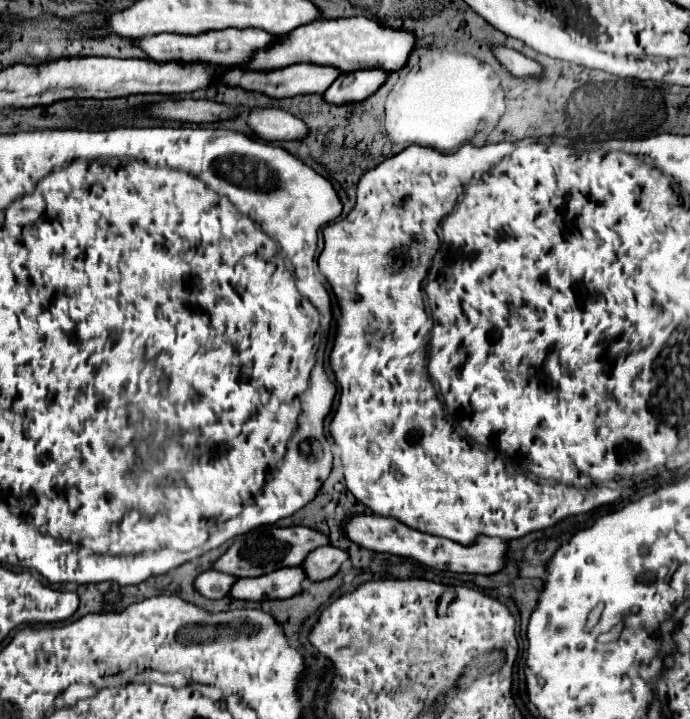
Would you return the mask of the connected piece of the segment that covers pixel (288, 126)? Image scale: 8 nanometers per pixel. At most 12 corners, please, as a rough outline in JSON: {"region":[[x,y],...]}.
{"region":[[254,108],[248,124],[270,142],[304,140],[308,126],[278,108]]}

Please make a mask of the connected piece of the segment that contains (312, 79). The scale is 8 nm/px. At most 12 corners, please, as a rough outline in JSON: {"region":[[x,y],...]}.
{"region":[[318,64],[250,74],[228,70],[222,82],[272,98],[324,94],[342,72]]}

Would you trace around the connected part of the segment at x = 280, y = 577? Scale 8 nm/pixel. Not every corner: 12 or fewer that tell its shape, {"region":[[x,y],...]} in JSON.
{"region":[[304,568],[238,580],[238,600],[292,598],[302,592]]}

